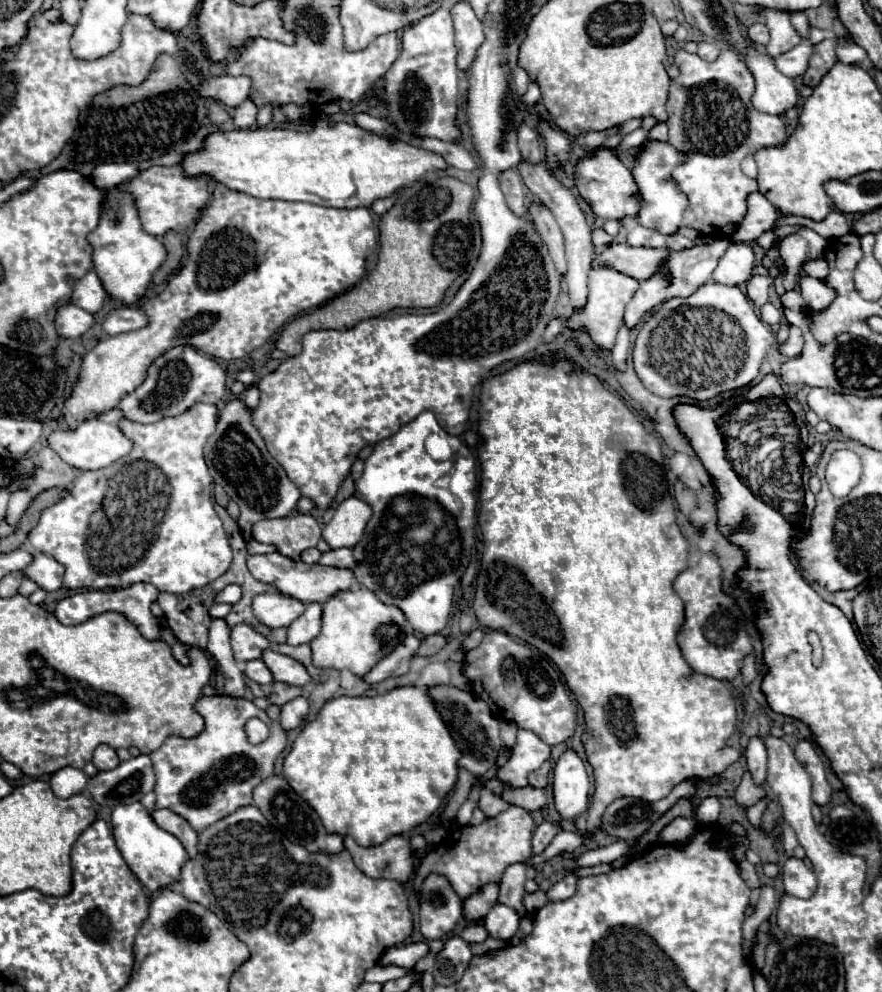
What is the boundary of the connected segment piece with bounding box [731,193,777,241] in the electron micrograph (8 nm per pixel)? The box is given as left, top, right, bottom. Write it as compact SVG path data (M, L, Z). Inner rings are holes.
M751 193L751 197L747 199L747 215L731 239L753 241L761 237L765 231L769 231L775 225L775 221L777 221L775 207L761 193Z

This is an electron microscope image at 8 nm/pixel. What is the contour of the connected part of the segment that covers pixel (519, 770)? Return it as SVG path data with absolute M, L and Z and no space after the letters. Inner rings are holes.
M527 729L517 731L517 741L511 747L511 757L497 769L497 779L513 789L527 787L527 775L539 769L551 755L551 747Z

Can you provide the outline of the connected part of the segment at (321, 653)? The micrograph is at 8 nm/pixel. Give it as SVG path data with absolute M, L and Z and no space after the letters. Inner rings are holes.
M353 587L335 593L323 603L321 633L311 639L313 665L329 669L347 669L363 677L379 659L391 653L409 633L413 633L405 613L395 605L381 603L375 593Z

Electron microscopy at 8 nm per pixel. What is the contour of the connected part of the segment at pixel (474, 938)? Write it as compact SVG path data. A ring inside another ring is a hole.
M469 923L463 931L461 931L461 937L467 941L467 943L479 943L479 941L485 941L487 939L487 929L479 923Z

